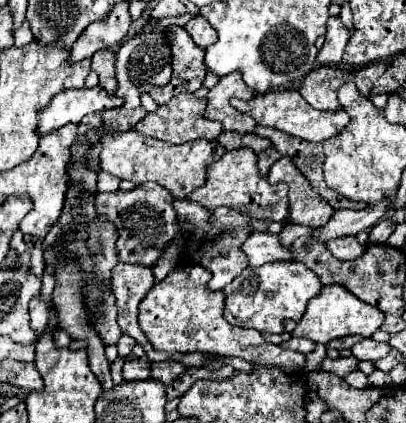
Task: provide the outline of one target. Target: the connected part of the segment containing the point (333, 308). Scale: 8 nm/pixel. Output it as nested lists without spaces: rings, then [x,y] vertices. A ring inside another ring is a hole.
[[[327,285],[315,299],[309,301],[305,315],[299,321],[285,321],[283,325],[285,325],[285,331],[289,331],[293,337],[307,337],[315,343],[327,343],[331,339],[339,339],[345,335],[371,337],[381,327],[383,319],[385,315],[377,307],[363,303],[353,293],[349,293],[345,287]]]

